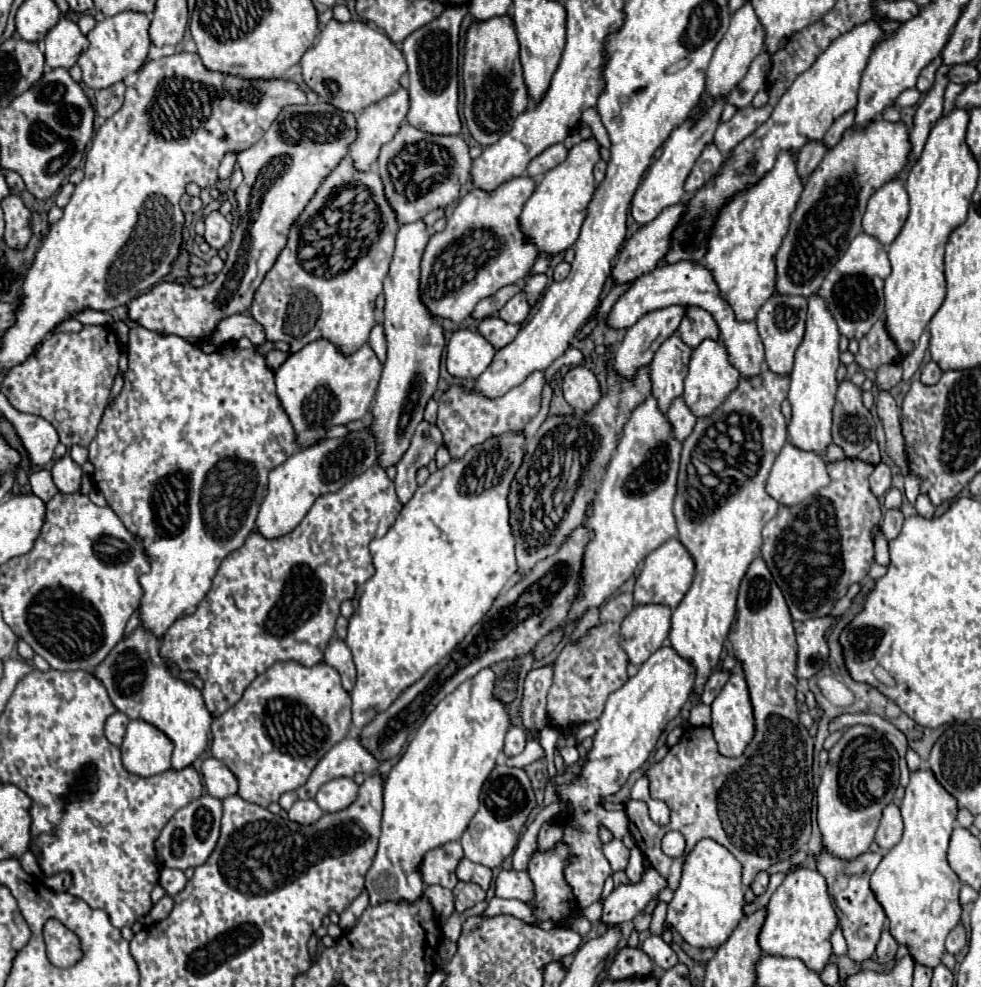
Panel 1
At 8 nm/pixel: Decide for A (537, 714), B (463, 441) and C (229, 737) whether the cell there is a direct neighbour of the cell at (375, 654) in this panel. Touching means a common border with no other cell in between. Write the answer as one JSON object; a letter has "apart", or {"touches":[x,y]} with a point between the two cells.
{"A":"apart","B":{"touches":[483,442]},"C":{"touches":[350,710]}}

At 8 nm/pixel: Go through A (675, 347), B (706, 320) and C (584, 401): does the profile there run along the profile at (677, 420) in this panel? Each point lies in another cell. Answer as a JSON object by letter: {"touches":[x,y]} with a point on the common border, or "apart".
{"A":{"touches":[671,402]},"B":"apart","C":"apart"}

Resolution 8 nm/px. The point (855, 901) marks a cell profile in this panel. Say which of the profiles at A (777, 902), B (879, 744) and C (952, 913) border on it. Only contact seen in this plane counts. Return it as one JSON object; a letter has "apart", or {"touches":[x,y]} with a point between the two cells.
{"A":{"touches":[828,893]},"B":{"touches":[842,857]},"C":{"touches":[874,893]}}

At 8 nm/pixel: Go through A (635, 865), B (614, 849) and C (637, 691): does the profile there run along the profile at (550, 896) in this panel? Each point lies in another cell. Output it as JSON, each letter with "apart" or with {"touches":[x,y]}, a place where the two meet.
{"A":"apart","B":"apart","C":{"touches":[563,872]}}

